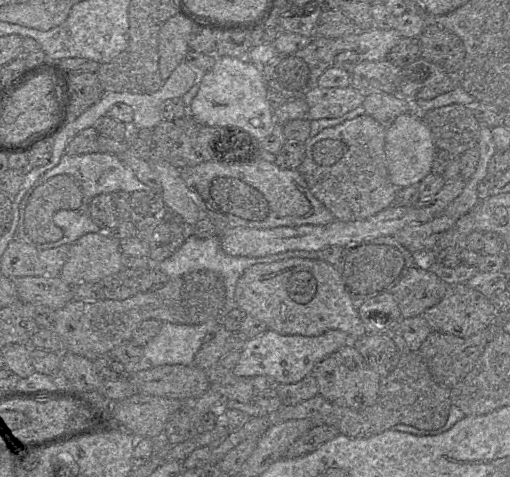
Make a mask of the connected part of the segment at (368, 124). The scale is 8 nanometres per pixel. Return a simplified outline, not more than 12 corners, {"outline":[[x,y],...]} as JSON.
{"outline":[[363,114],[305,143],[298,171],[335,220],[394,204],[386,128]]}

